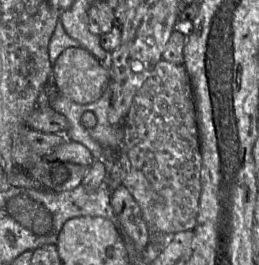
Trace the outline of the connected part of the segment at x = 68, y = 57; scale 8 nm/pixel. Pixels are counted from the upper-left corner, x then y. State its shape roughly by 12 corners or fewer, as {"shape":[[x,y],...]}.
{"shape":[[81,47],[53,65],[57,90],[78,104],[97,101],[109,72]]}

